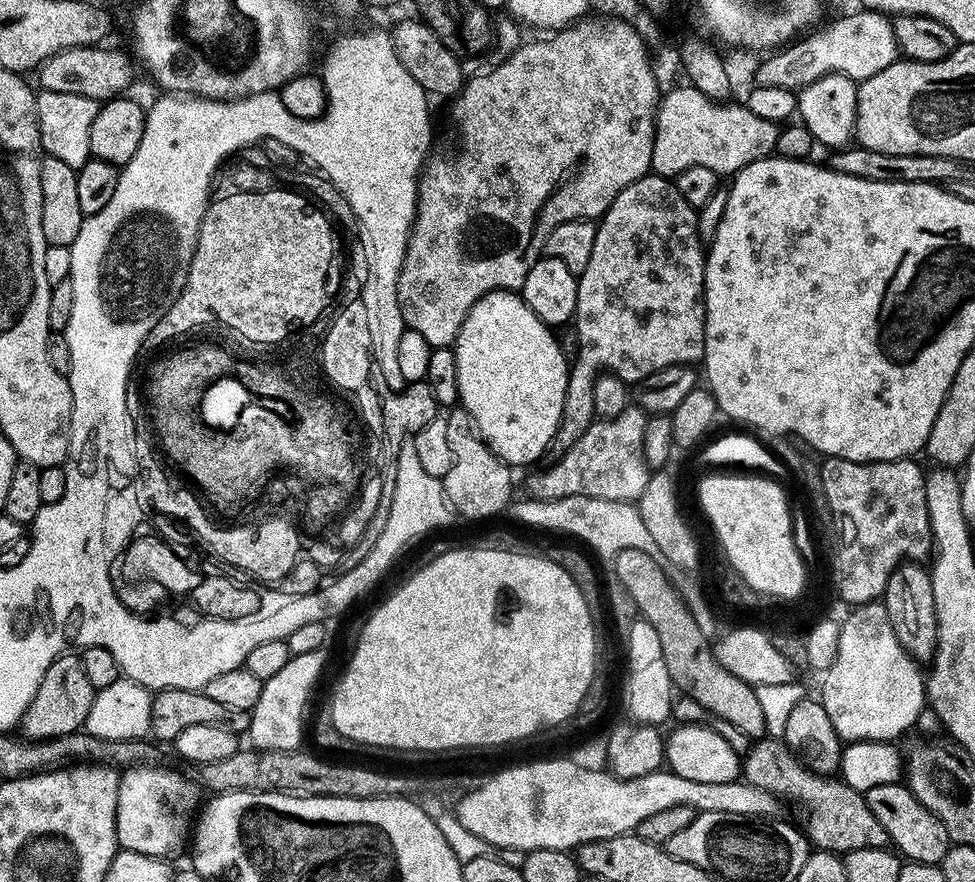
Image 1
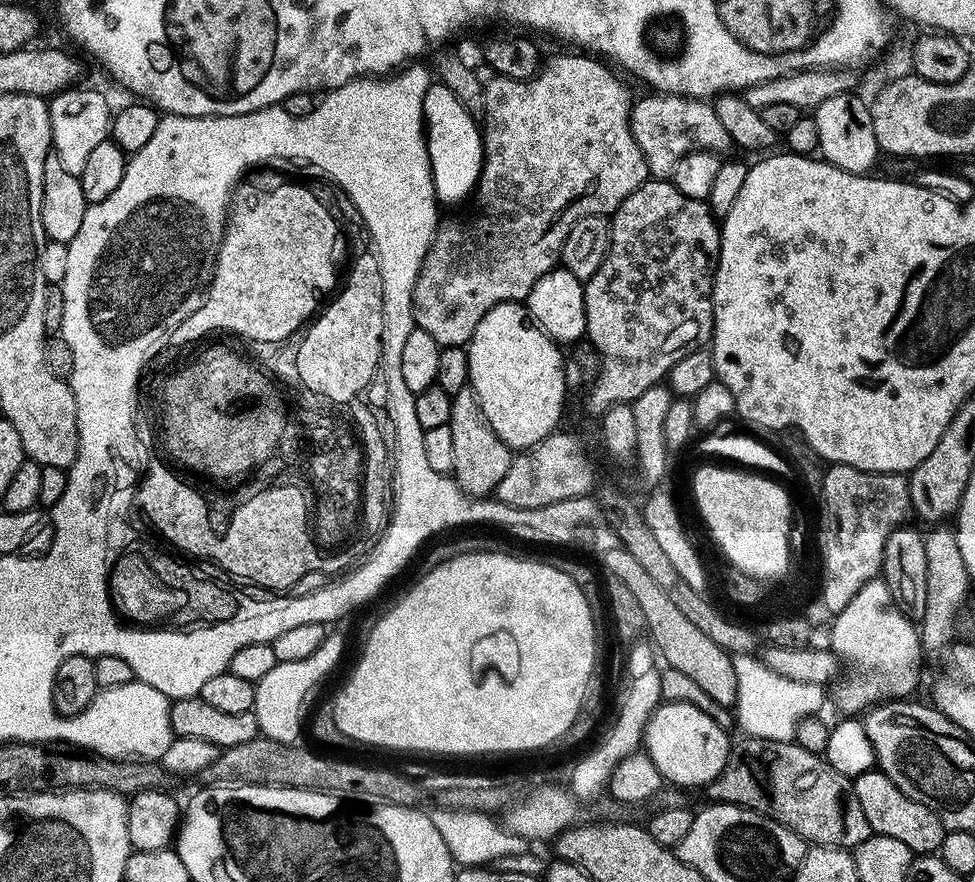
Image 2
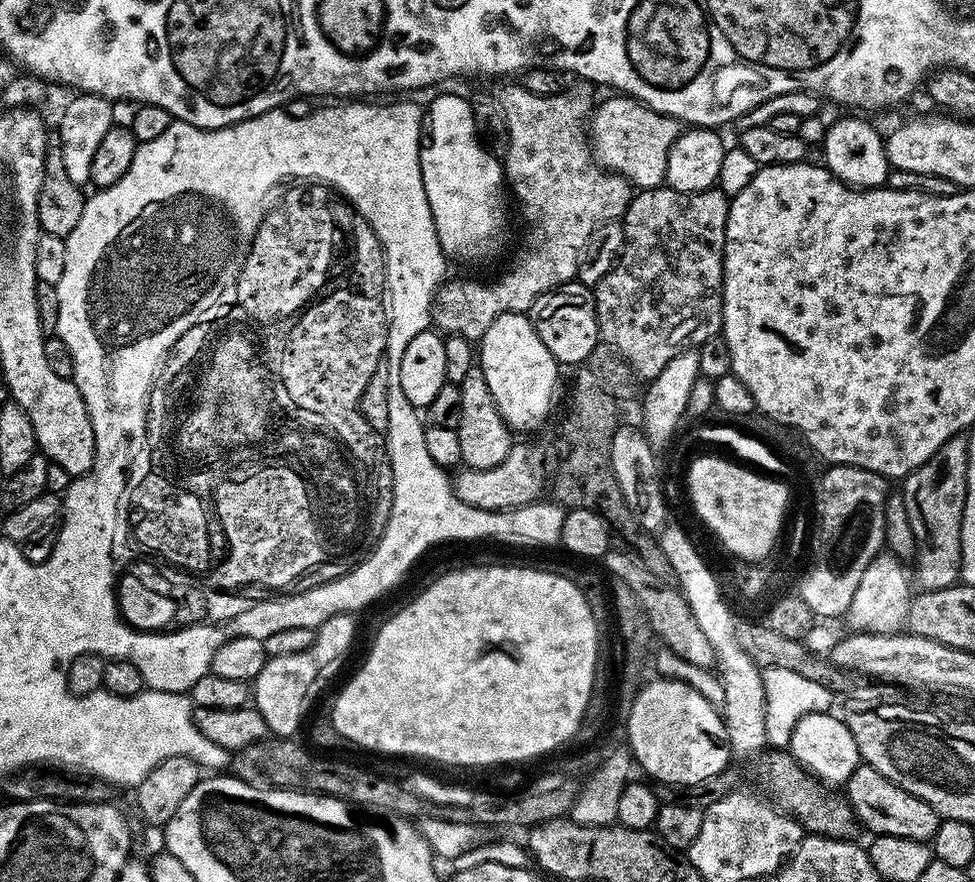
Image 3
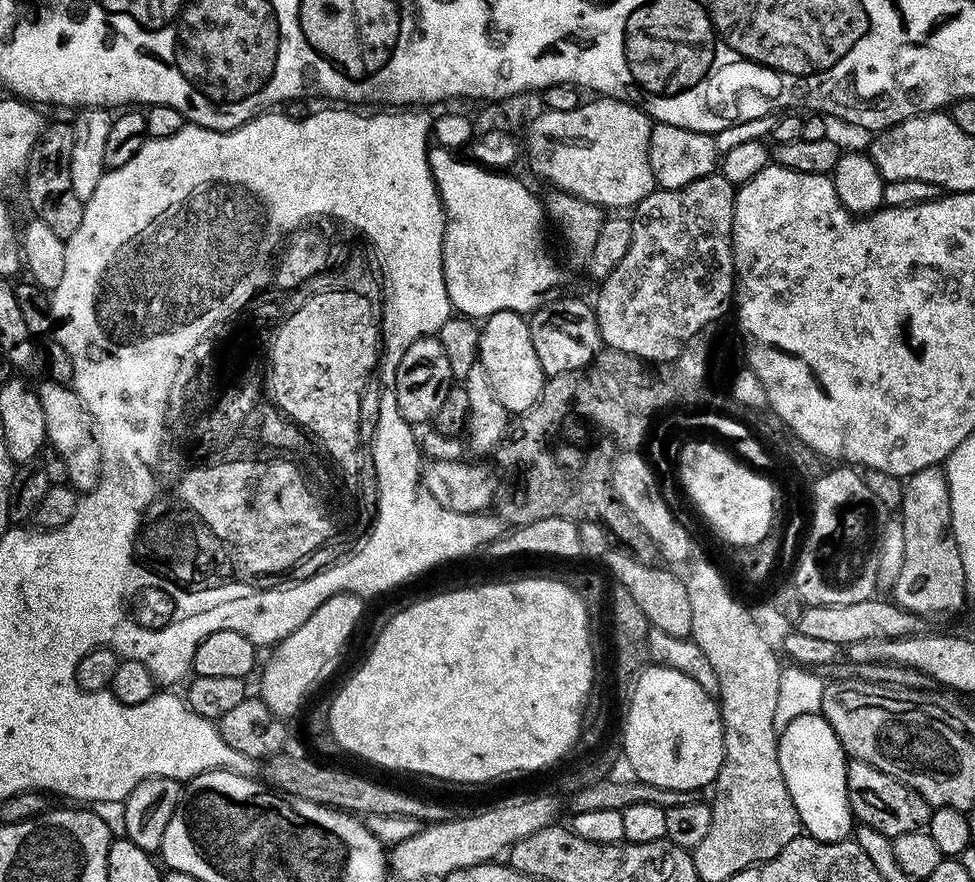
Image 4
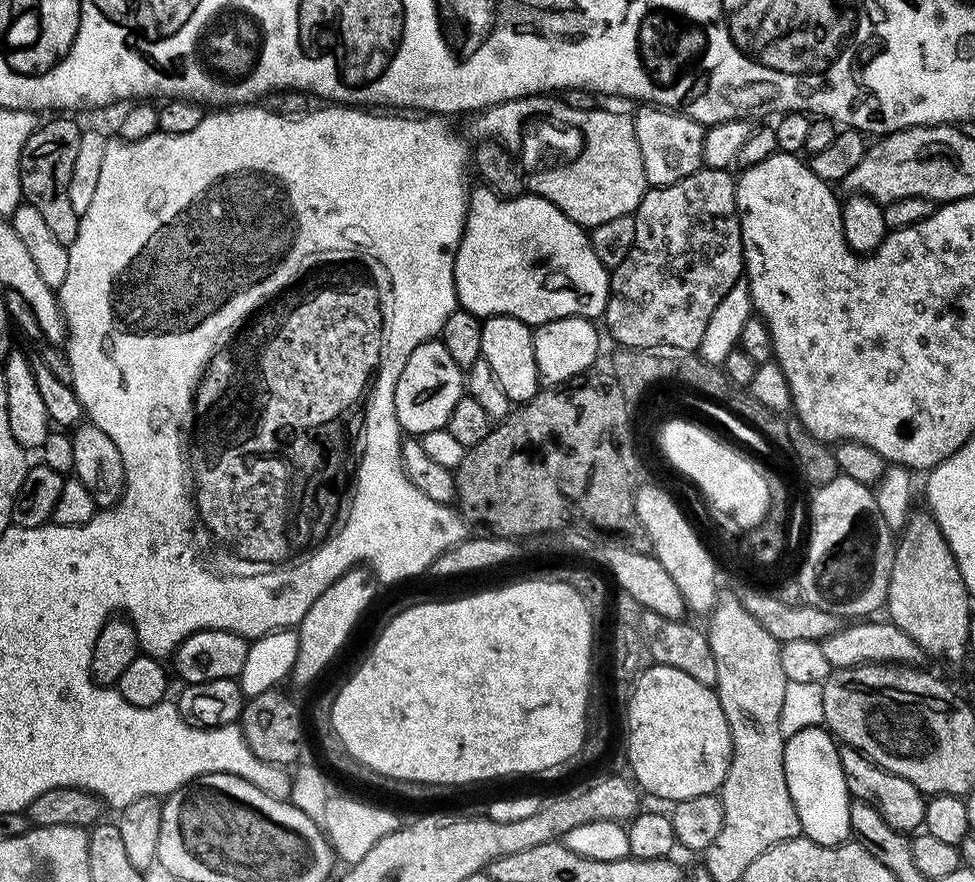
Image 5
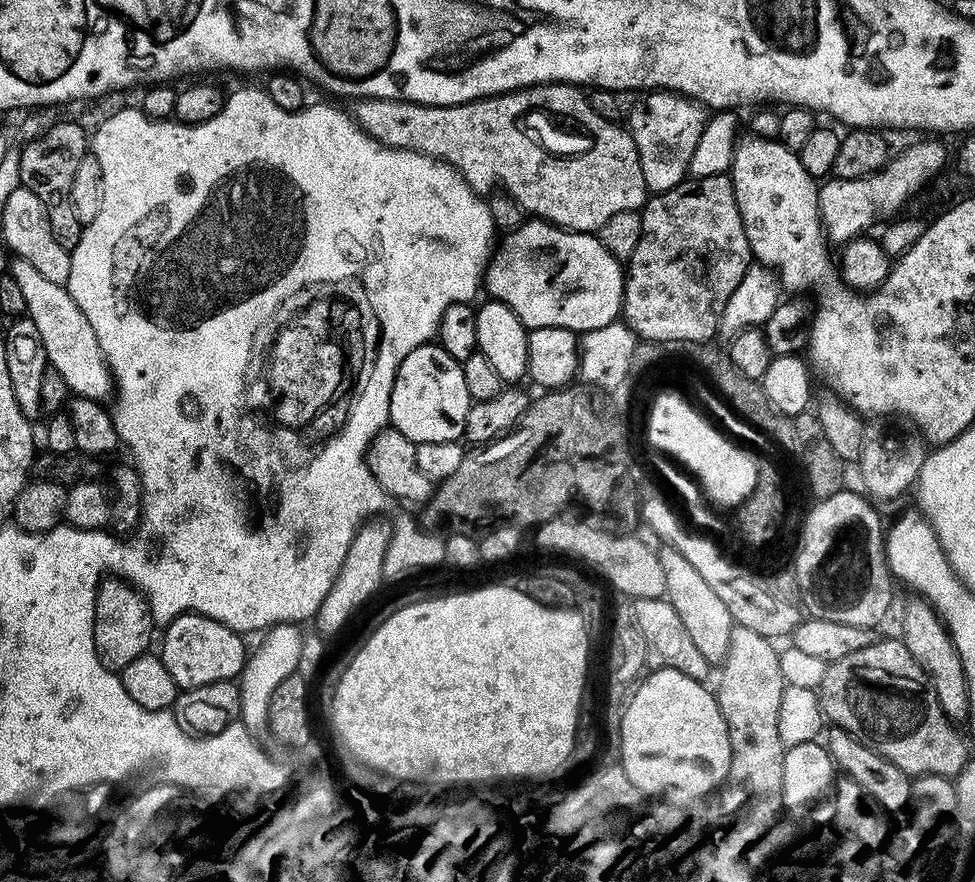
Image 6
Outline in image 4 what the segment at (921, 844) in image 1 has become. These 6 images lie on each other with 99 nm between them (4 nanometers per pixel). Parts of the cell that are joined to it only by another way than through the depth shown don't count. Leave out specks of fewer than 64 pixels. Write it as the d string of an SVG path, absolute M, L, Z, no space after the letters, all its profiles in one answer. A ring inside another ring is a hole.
M849 759L847 761L846 794L849 798L849 810L853 817L859 823L870 826L874 830L878 830L878 834L886 834L889 838L898 834L910 834L927 829L928 819L932 817L934 811L932 805L926 802L926 798L922 798L922 794L918 794L910 786L898 782L898 778L894 778L890 774L882 774L882 770L878 770L878 766L870 766L870 762L861 760Z

